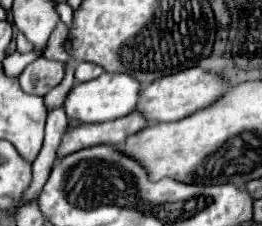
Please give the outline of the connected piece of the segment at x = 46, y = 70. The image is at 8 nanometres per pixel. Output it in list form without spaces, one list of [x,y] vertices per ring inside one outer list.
[[[42,56],[24,68],[24,72],[18,76],[18,82],[24,92],[44,96],[46,92],[50,92],[54,86],[60,84],[62,76],[64,76],[64,64],[46,60]]]

